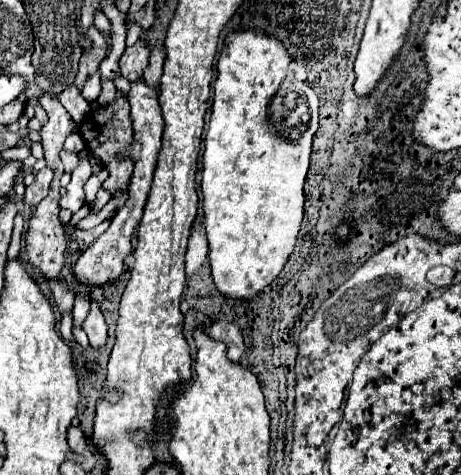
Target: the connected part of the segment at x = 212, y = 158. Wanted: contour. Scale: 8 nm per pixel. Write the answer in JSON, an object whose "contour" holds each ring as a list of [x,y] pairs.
{"contour":[[[235,31],[229,35],[217,61],[211,121],[201,157],[201,193],[211,277],[217,291],[229,299],[257,297],[283,271],[297,243],[305,203],[303,183],[317,131],[319,97],[305,81],[295,79],[289,63],[291,57],[283,45],[275,37],[257,31]]]}

